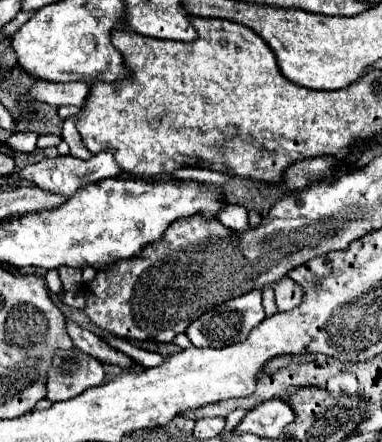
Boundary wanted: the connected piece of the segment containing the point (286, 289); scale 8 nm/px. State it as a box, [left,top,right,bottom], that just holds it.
[273,278,303,310]

